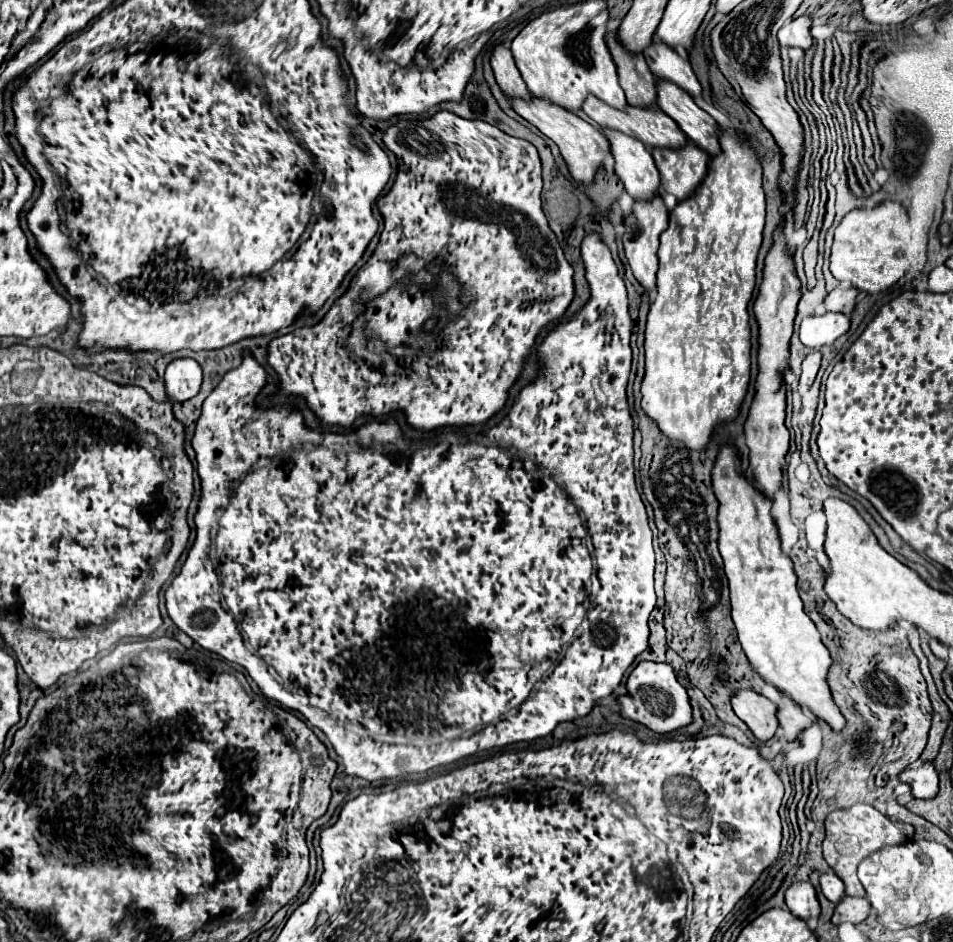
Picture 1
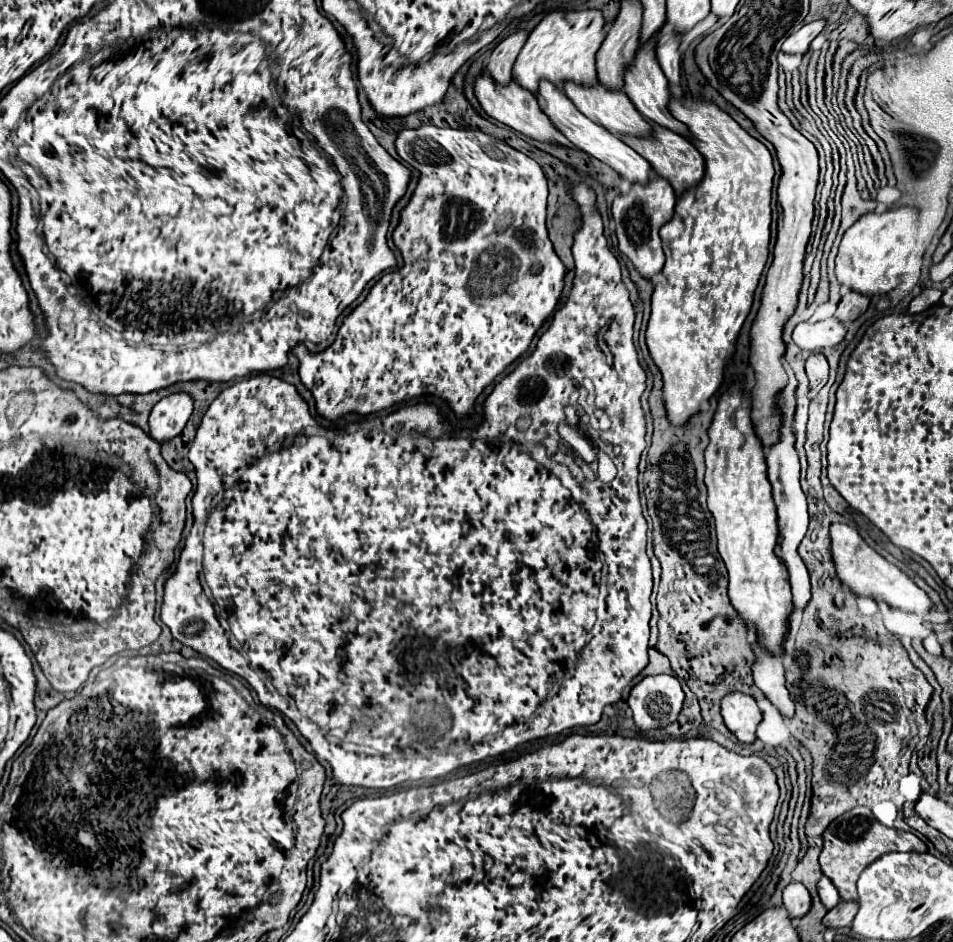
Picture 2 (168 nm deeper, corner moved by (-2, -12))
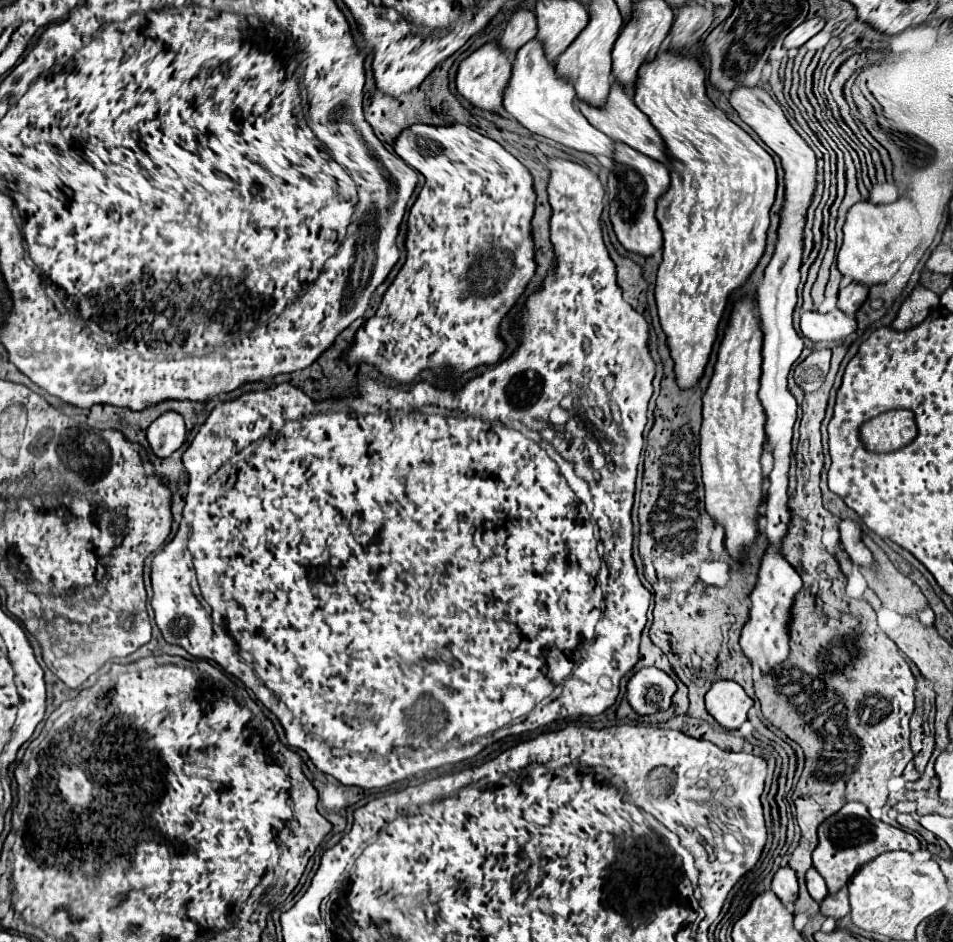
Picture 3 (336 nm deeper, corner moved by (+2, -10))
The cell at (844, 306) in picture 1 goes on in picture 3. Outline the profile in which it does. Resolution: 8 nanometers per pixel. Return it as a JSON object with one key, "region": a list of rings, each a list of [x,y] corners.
{"region":[[[849,283],[847,287],[843,287],[839,291],[839,301],[837,301],[837,307],[847,313],[849,317],[855,317],[857,309],[863,305],[863,301],[867,299],[867,293],[869,293],[869,287],[867,285],[861,285],[861,283]]]}

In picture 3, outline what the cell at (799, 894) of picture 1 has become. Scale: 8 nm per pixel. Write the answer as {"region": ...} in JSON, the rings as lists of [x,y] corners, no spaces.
{"region":[[[781,867],[773,877],[771,889],[783,901],[783,905],[787,905],[791,909],[793,901],[797,899],[797,877],[795,877],[795,871],[791,867]]]}

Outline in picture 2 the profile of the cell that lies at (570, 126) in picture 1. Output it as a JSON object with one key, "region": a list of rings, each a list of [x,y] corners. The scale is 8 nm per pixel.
{"region":[[[481,75],[475,81],[475,95],[477,95],[481,107],[487,111],[487,115],[493,117],[493,119],[497,119],[499,123],[503,123],[503,125],[515,129],[517,133],[521,133],[525,137],[531,137],[535,141],[549,143],[549,145],[563,145],[557,139],[559,133],[555,131],[555,127],[551,127],[551,119],[547,119],[547,115],[543,115],[543,109],[539,107],[537,97],[533,93],[525,91],[523,87],[519,87],[515,81],[511,81],[507,87],[503,87],[503,85],[493,83],[491,77]]]}

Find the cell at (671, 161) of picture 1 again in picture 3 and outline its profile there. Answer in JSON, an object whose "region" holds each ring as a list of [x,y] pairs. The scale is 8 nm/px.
{"region":[[[617,81],[611,85],[609,95],[607,95],[607,101],[605,101],[601,107],[591,107],[591,105],[585,103],[585,101],[579,101],[577,107],[579,107],[579,111],[587,117],[587,121],[589,121],[593,127],[597,127],[599,131],[603,131],[607,137],[617,139],[617,141],[623,141],[623,143],[627,143],[629,147],[633,147],[633,149],[637,149],[637,151],[641,151],[641,153],[645,153],[645,155],[649,155],[649,157],[653,157],[653,159],[659,159],[661,163],[667,165],[663,139],[661,139],[659,133],[653,129],[653,125],[649,123],[647,115],[643,115],[643,113],[635,107],[629,91],[623,89],[623,85],[619,85]]]}

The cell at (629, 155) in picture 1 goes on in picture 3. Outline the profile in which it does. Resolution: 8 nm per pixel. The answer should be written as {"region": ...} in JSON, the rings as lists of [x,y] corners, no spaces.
{"region":[[[531,39],[515,53],[511,79],[507,83],[507,89],[503,91],[503,107],[533,135],[541,135],[565,147],[593,155],[611,157],[613,153],[613,141],[605,133],[595,129],[575,107],[575,89],[571,81],[557,75],[555,63],[545,57],[543,43],[539,39]]]}

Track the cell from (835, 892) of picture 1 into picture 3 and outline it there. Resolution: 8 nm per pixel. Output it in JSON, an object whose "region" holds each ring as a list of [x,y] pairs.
{"region":[[[811,867],[807,871],[807,891],[809,895],[819,903],[823,901],[823,897],[827,897],[827,885],[825,885],[825,879],[817,873],[815,867]]]}

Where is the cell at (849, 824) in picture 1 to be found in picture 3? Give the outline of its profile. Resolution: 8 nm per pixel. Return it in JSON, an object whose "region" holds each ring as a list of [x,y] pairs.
{"region":[[[847,803],[839,813],[831,815],[827,821],[821,823],[819,845],[813,851],[813,867],[819,871],[819,875],[823,875],[829,893],[837,893],[849,883],[849,879],[859,867],[863,867],[881,853],[897,849],[913,853],[919,849],[919,841],[913,833],[873,819],[863,803]]]}

